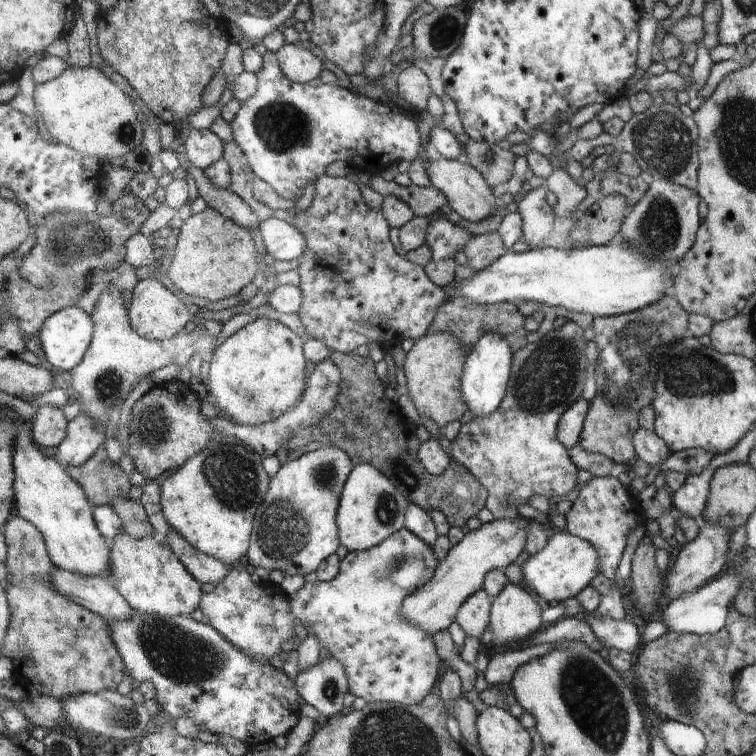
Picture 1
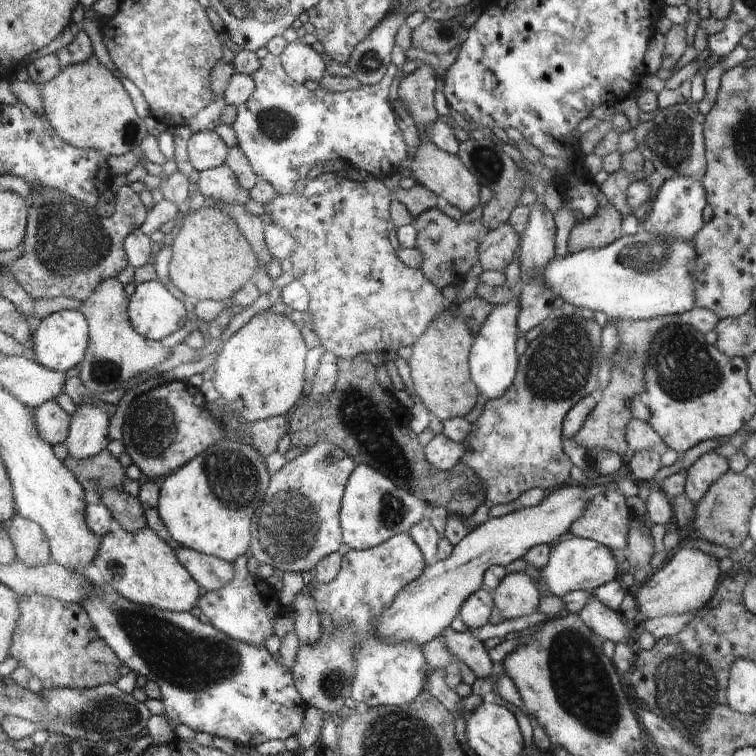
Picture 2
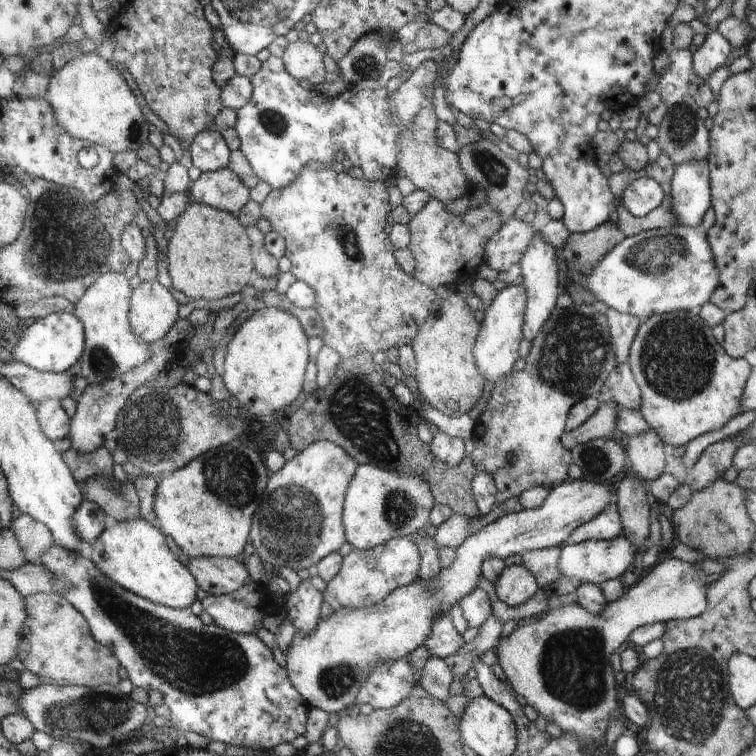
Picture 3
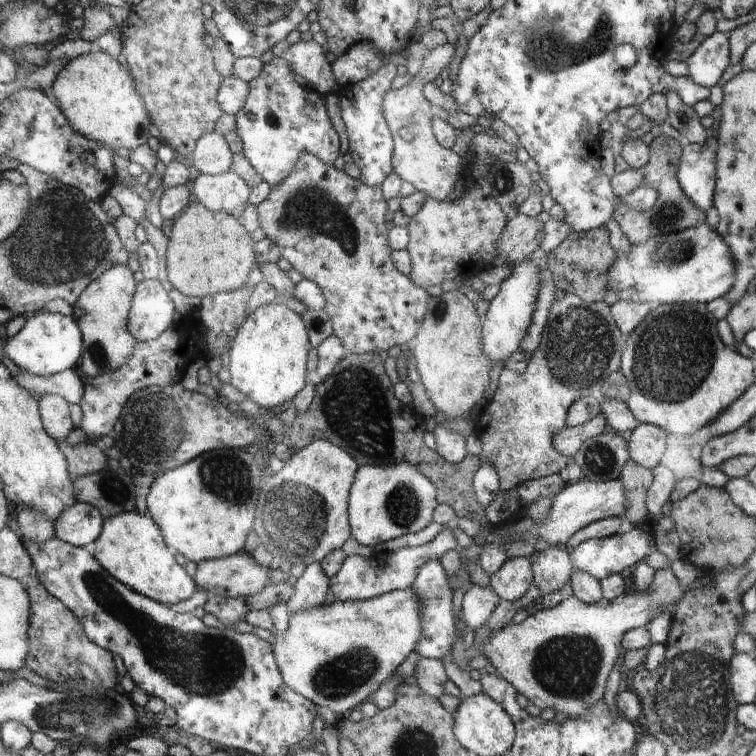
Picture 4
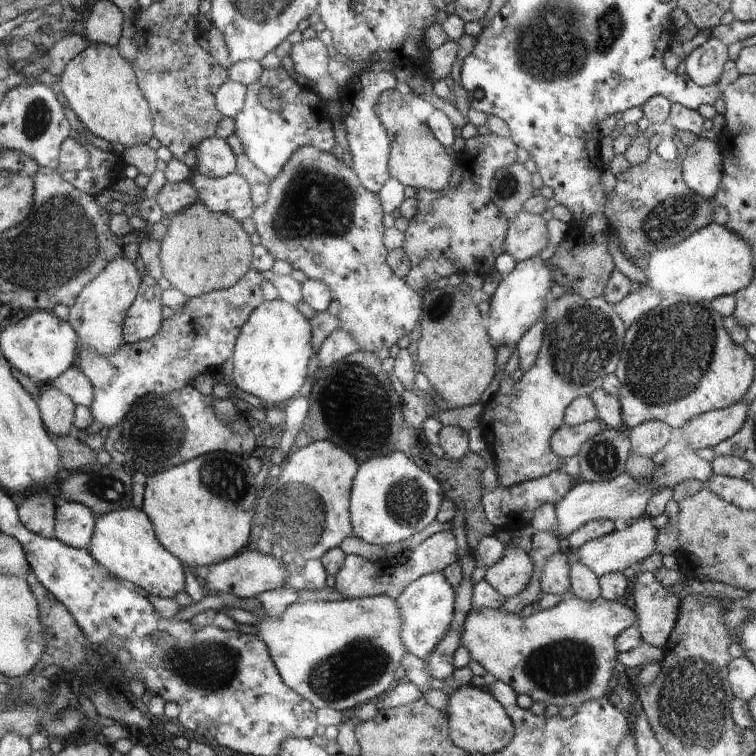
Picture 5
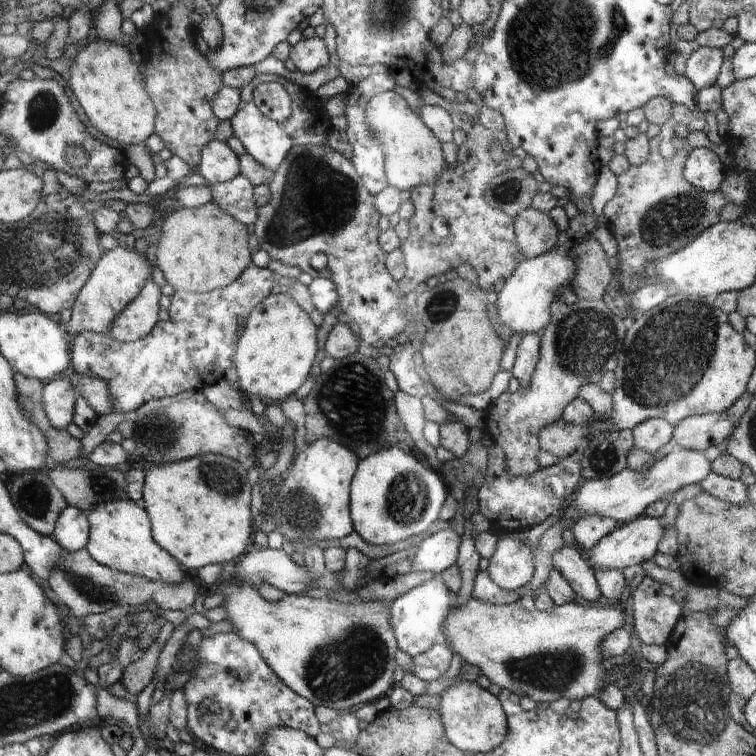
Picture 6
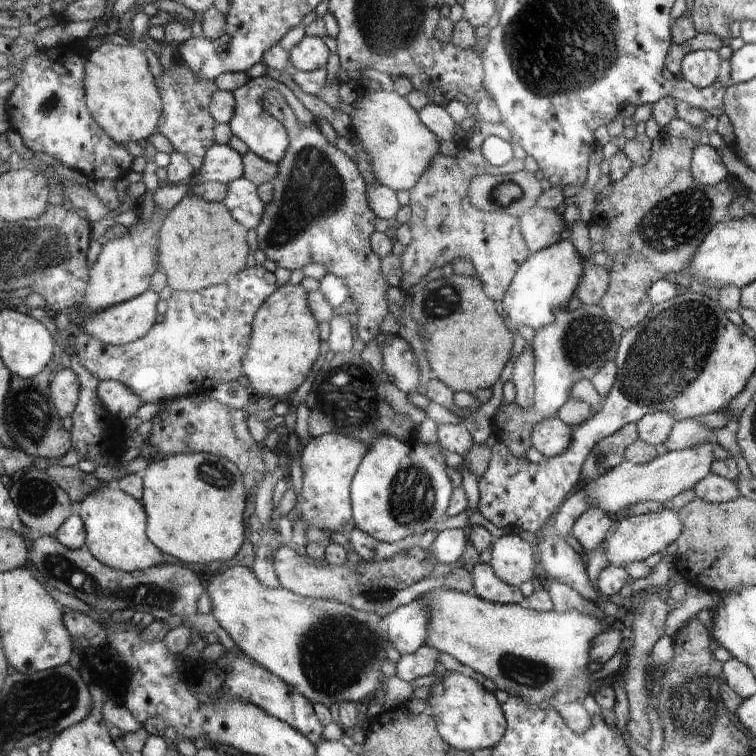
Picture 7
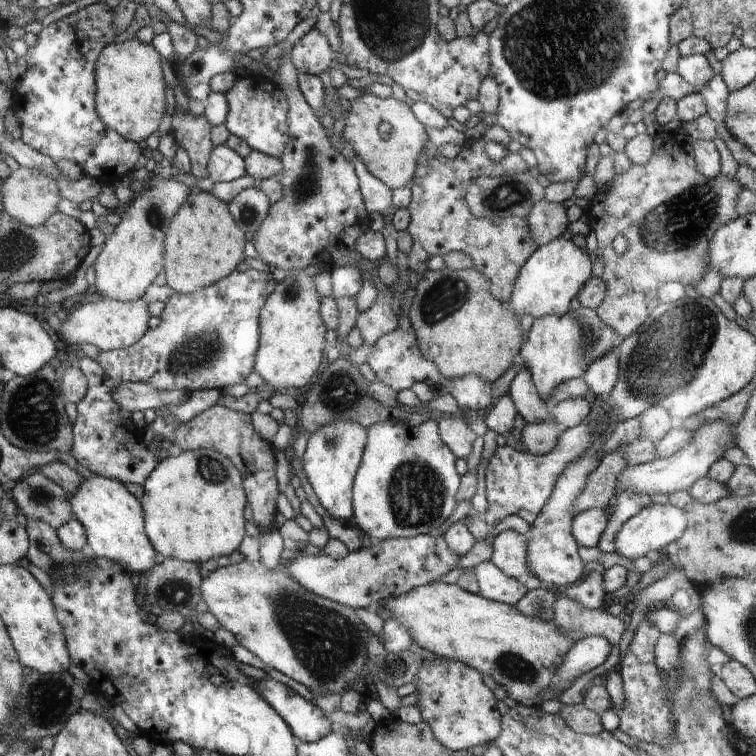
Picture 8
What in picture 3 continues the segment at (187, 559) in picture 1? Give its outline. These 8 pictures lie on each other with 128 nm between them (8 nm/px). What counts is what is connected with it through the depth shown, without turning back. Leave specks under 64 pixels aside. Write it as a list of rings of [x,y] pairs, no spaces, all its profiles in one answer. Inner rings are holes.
[[[238,557],[190,558],[188,570],[199,581],[200,588],[209,595],[232,594],[250,582],[250,574]]]

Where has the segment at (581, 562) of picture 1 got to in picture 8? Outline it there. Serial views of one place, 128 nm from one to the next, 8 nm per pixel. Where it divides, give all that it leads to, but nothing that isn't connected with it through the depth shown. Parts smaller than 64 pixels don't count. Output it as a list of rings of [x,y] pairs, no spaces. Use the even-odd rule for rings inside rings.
[[[652,504],[629,517],[629,519],[619,527],[618,534],[614,539],[615,552],[620,556],[626,556],[630,560],[636,560],[640,556],[646,556],[648,552],[663,552],[664,547],[670,542],[678,540],[683,536],[684,530],[688,528],[687,512],[680,506],[674,504],[658,505]]]

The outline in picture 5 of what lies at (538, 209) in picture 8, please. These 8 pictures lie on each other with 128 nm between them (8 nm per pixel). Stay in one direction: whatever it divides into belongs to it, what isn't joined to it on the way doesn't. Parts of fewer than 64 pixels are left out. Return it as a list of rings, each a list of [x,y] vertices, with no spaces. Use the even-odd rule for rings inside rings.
[[[522,210],[509,223],[506,252],[515,261],[532,258],[546,246],[546,242],[550,242],[550,231],[546,230],[542,216]]]

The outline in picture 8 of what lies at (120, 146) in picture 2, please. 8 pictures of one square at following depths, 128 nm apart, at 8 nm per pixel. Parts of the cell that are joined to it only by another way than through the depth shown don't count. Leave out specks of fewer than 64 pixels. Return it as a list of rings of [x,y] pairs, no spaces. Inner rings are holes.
[[[133,38],[108,44],[96,58],[96,110],[108,128],[130,141],[146,140],[164,116],[166,81],[162,80],[160,57],[152,44]]]

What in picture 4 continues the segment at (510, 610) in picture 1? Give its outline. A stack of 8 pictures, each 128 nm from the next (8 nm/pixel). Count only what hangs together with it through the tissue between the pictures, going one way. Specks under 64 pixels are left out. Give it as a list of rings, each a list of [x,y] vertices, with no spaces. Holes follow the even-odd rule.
[[[526,557],[507,559],[496,574],[490,575],[490,587],[507,604],[522,598],[532,584],[532,570]]]

